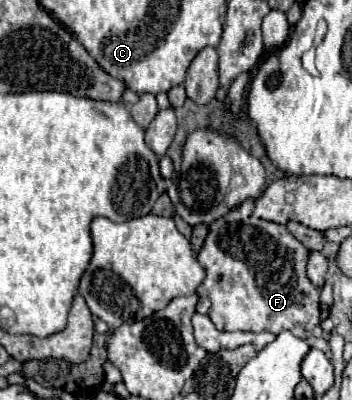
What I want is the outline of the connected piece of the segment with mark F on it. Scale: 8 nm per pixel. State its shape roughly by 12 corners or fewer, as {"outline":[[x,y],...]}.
{"outline":[[249,198],[198,262],[218,330],[310,338],[308,250]]}

